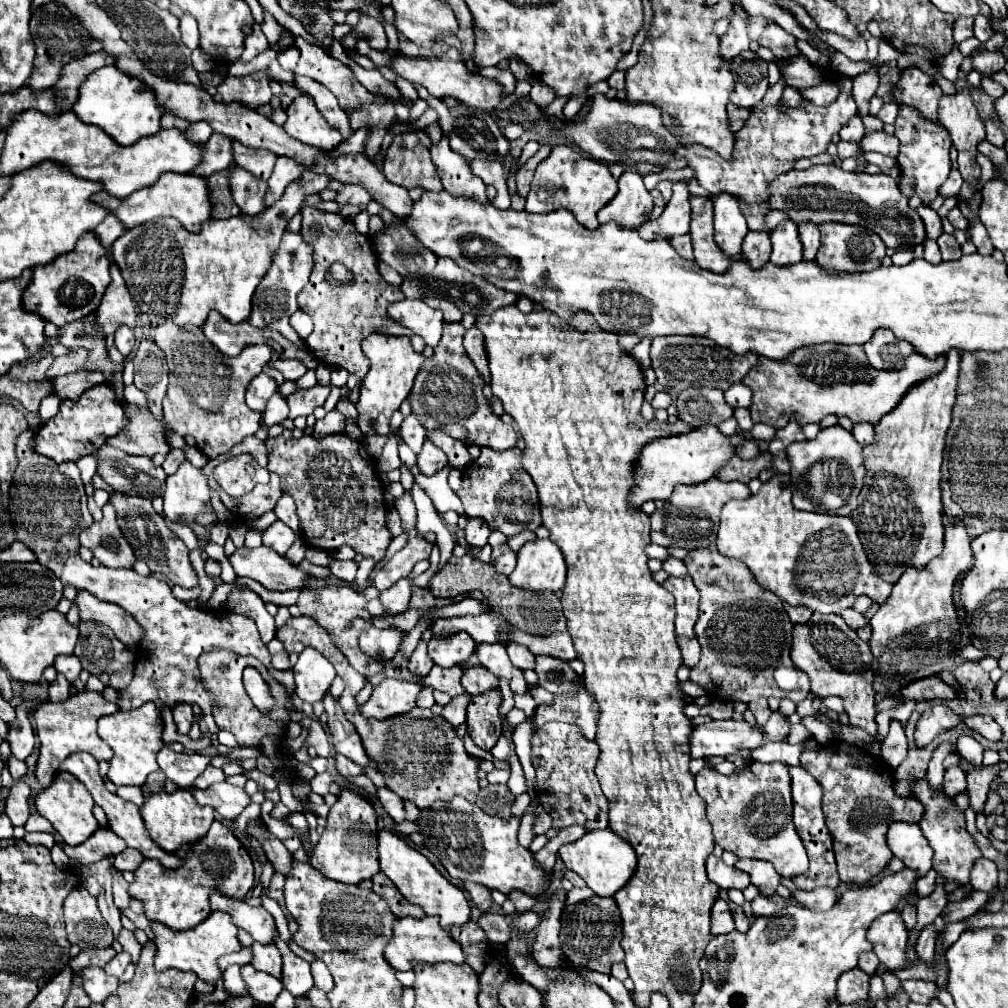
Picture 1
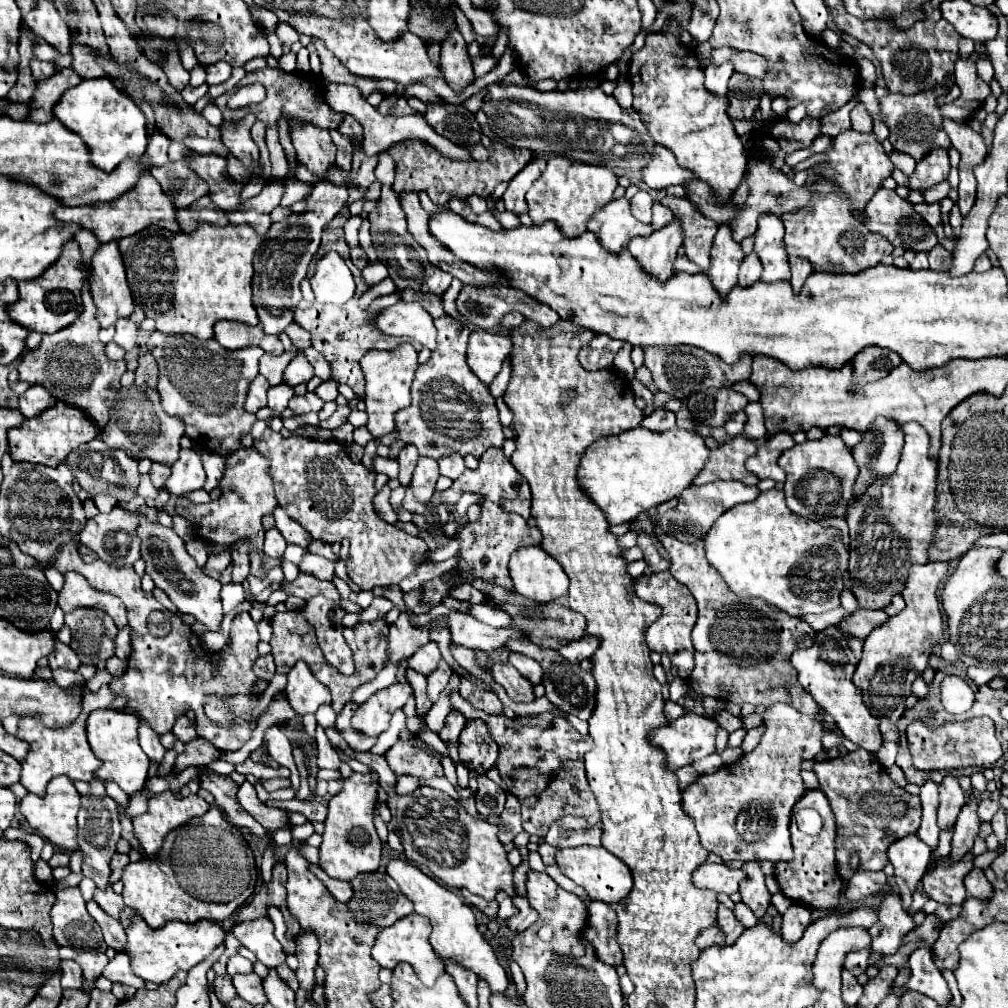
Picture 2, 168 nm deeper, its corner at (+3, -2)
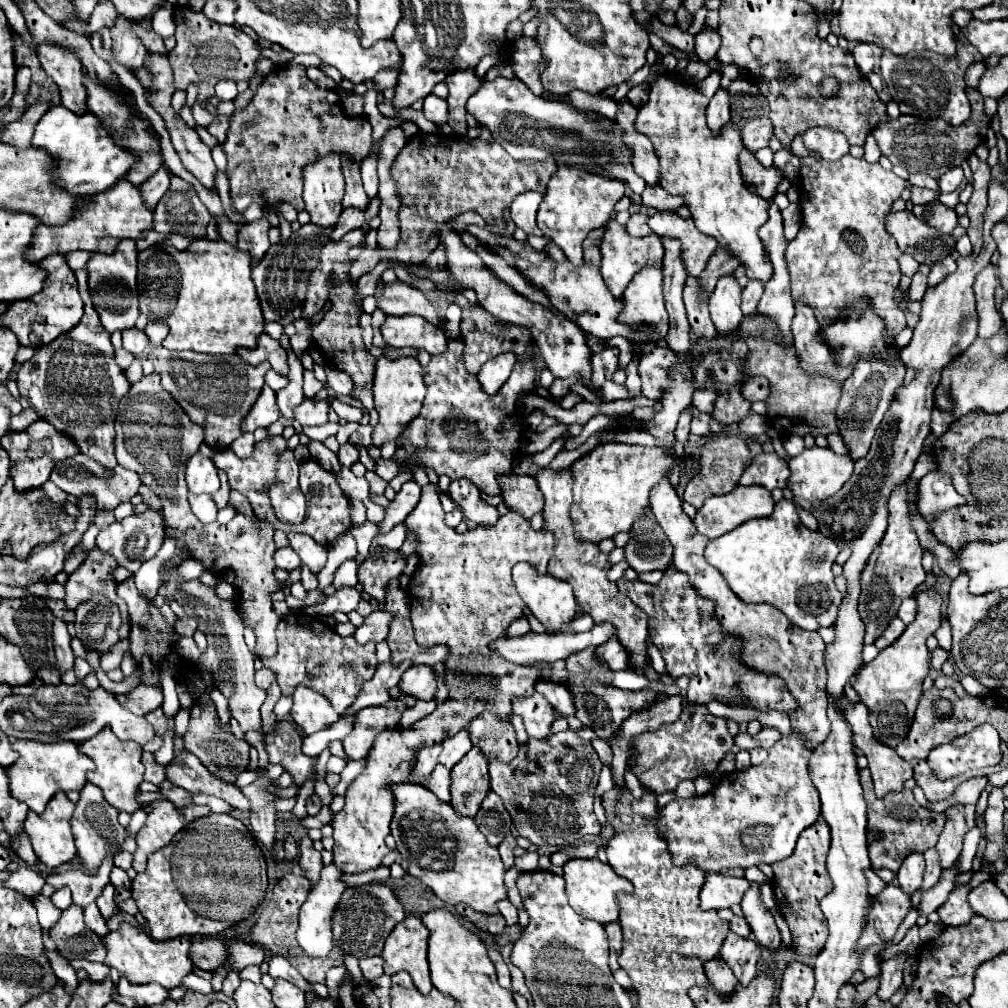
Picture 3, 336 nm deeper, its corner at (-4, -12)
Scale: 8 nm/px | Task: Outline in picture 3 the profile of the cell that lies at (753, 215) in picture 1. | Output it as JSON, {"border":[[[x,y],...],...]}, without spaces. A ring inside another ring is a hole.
{"border":[[[645,186],[643,194],[641,194],[641,202],[643,202],[643,206],[653,208],[653,210],[676,211],[685,205],[681,196],[667,194],[661,186]]]}

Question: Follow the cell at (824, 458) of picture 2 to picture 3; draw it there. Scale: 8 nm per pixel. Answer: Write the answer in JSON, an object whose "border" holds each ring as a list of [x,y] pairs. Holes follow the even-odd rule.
{"border":[[[813,446],[813,448],[805,448],[799,456],[791,458],[789,460],[789,470],[791,470],[789,484],[787,484],[789,490],[793,492],[795,500],[805,510],[811,510],[813,502],[821,502],[821,500],[825,500],[825,498],[829,498],[829,496],[833,496],[835,492],[841,490],[841,486],[853,474],[853,462],[851,462],[851,458],[839,456],[833,450],[829,450],[829,448]]]}

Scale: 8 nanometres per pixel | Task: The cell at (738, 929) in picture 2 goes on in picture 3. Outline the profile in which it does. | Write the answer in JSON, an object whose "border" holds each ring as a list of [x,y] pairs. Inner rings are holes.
{"border":[[[733,932],[727,934],[721,948],[721,958],[731,966],[741,986],[747,986],[755,978],[759,956],[761,956],[761,950],[753,940],[741,938]]]}

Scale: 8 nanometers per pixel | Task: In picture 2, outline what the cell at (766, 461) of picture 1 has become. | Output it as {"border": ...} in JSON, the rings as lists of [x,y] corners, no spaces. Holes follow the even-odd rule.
{"border":[[[742,434],[724,442],[722,446],[718,446],[716,450],[710,452],[708,464],[704,466],[702,474],[698,474],[694,484],[708,484],[714,480],[740,480],[750,486],[758,484],[756,474],[748,474],[748,470],[744,466],[744,462],[752,454],[756,454],[756,444],[754,444],[754,440],[750,440]]]}

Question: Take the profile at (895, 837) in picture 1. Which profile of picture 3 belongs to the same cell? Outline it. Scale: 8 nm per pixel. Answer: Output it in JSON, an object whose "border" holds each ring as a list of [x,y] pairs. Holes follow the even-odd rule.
{"border":[[[917,852],[909,854],[903,860],[903,864],[901,864],[899,872],[897,872],[897,880],[899,880],[901,890],[907,892],[907,894],[913,894],[919,888],[919,884],[923,882],[923,872],[925,872],[923,856],[917,854]]]}

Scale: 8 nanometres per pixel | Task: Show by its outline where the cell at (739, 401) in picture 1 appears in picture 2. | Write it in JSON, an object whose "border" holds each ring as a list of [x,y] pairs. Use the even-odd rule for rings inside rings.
{"border":[[[744,380],[744,382],[734,382],[732,388],[734,388],[736,392],[740,392],[740,394],[744,394],[750,402],[758,402],[758,398],[760,398],[758,390],[756,390],[748,380]]]}

